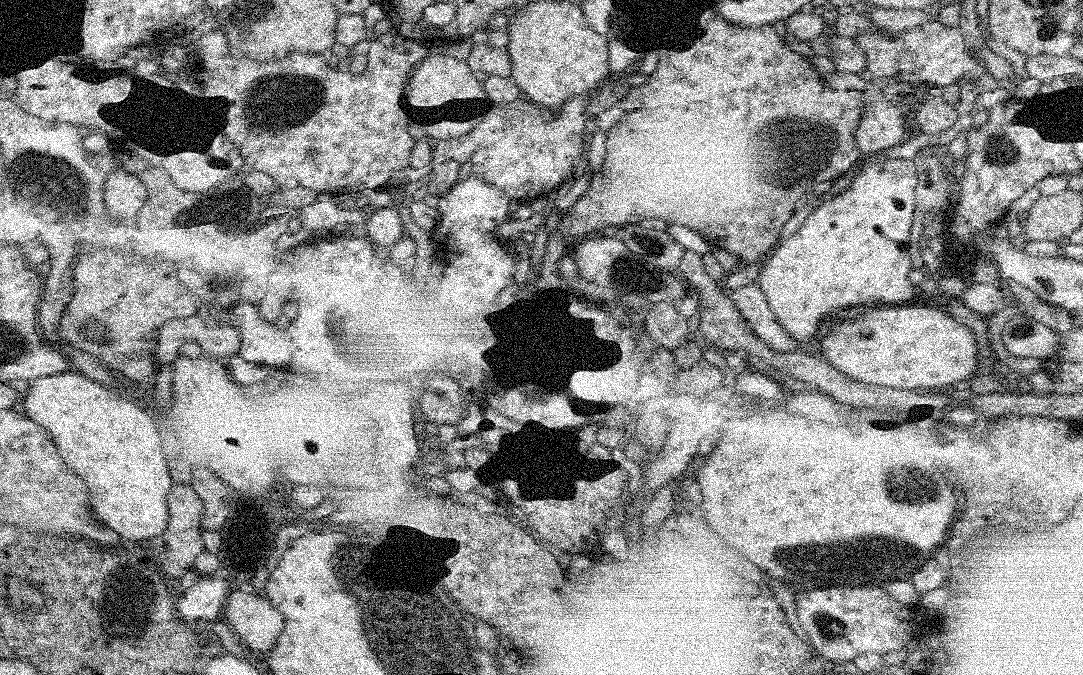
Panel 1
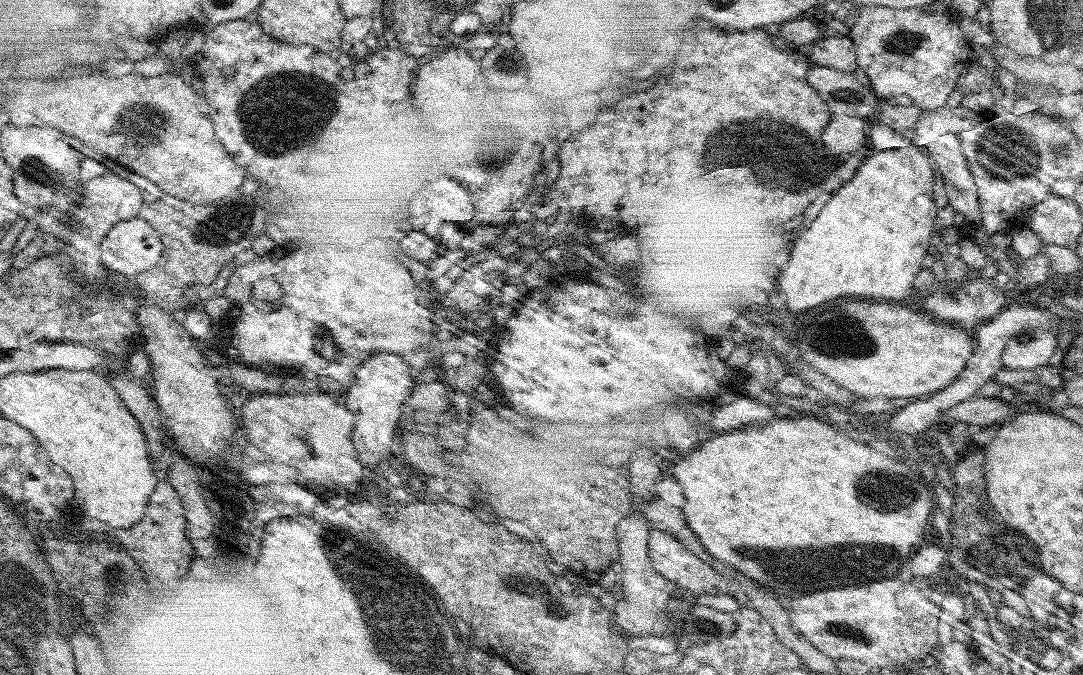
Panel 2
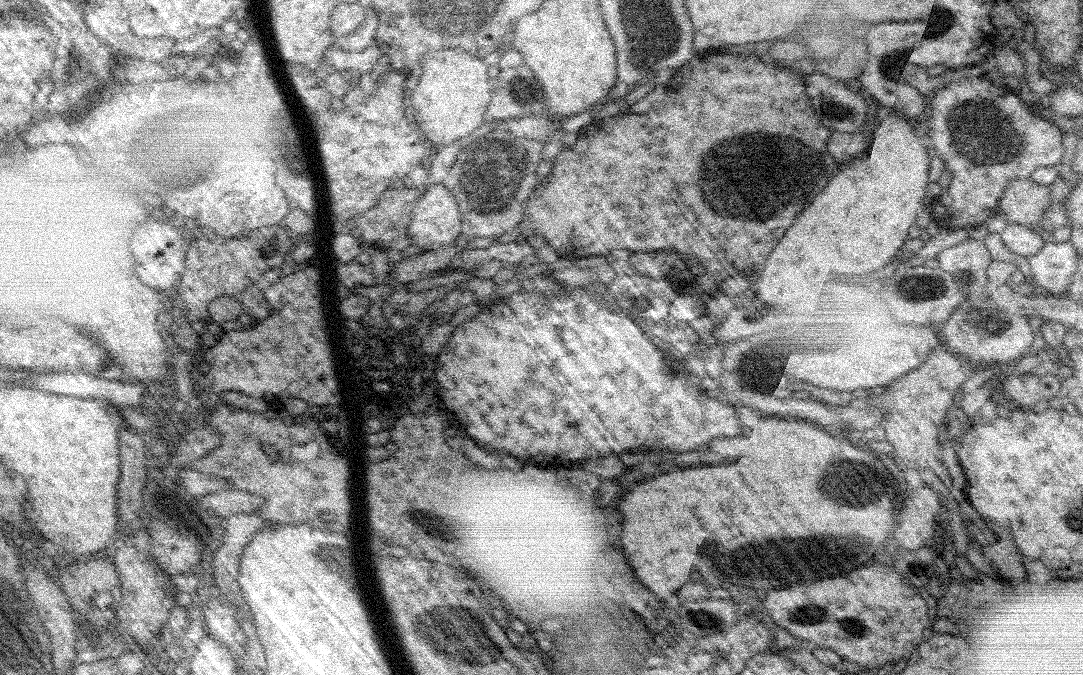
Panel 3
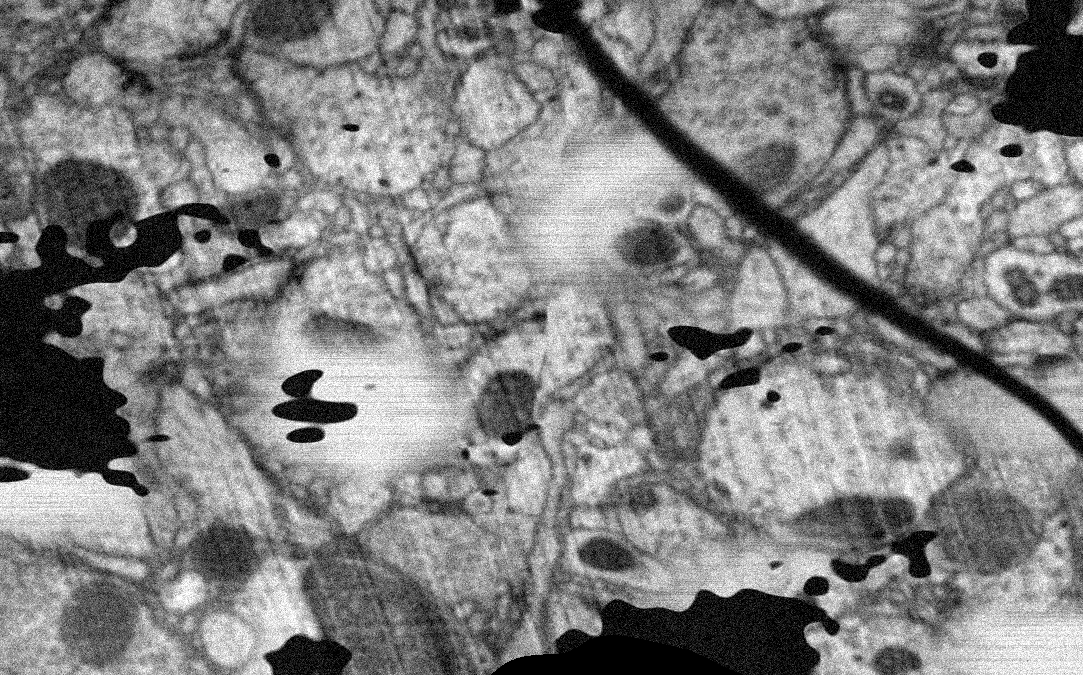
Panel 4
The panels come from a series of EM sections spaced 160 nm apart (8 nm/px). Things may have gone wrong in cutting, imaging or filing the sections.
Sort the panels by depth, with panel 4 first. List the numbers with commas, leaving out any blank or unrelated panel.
4, 1, 2, 3

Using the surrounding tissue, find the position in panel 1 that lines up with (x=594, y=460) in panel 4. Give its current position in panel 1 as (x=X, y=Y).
(x=609, y=493)

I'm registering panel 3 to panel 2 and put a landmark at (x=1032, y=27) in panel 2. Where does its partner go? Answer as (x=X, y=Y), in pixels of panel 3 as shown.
(x=1060, y=1)

